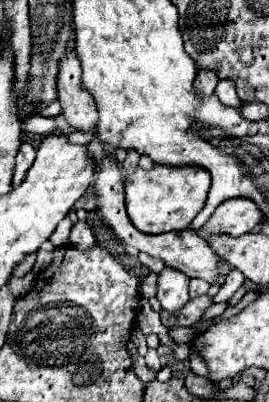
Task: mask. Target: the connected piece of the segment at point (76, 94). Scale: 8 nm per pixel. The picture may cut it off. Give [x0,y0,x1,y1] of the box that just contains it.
[57,34,97,130]

